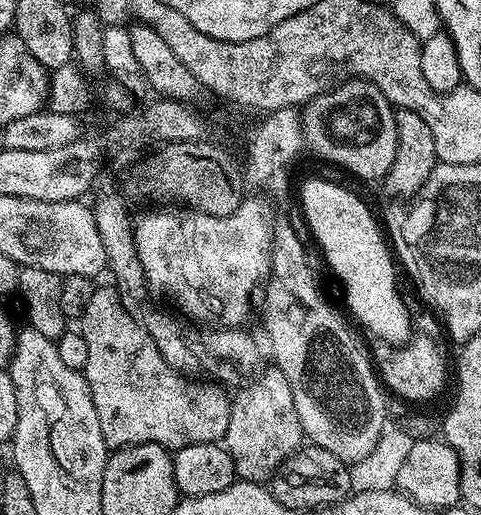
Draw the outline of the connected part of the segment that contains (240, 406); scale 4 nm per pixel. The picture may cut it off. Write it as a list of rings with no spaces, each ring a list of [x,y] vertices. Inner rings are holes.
[[[275,365],[267,366],[254,378],[246,383],[232,396],[229,405],[229,420],[223,445],[235,463],[238,480],[247,483],[264,484],[272,480],[282,470],[283,464],[297,454],[303,443],[303,432],[299,413],[295,413],[295,397],[291,397],[291,385],[287,385],[287,377]]]

